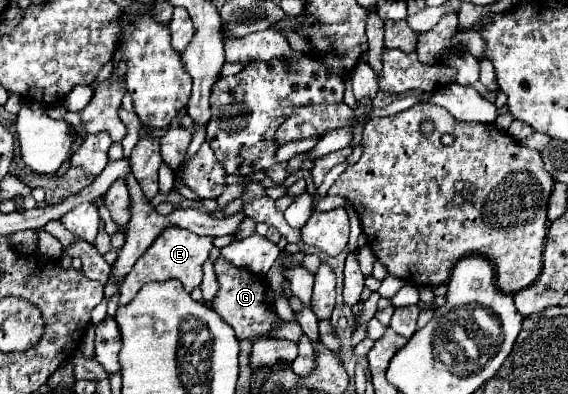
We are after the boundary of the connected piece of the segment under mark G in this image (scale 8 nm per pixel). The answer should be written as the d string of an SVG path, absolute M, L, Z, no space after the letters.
M222 256L214 262L214 270L216 270L220 288L218 288L216 298L210 302L212 310L218 312L234 328L238 340L254 342L258 338L270 338L270 332L278 326L278 316L270 310L270 306L266 302L266 290L268 290L266 280L262 276L252 274L250 270L230 264Z

